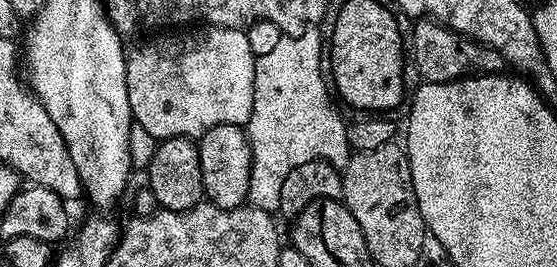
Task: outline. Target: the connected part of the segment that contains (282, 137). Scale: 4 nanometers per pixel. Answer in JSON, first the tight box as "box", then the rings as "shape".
{"box":[245,28,349,212],"shape":[[[312,28],[304,34],[281,36],[270,52],[258,55],[255,60],[253,112],[245,127],[251,145],[247,197],[250,205],[268,212],[278,211],[281,184],[285,184],[285,176],[297,164],[322,158],[342,168],[349,157],[348,123],[339,115],[325,77],[325,38],[319,32]]]}

